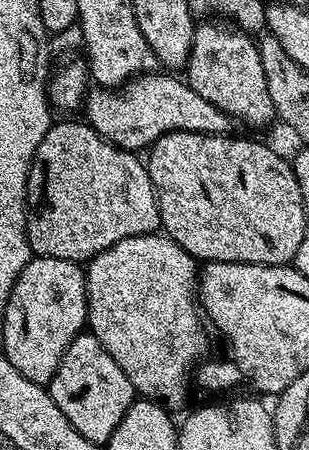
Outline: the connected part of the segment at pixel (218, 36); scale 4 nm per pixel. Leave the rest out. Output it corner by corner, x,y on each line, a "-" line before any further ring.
206,20
195,25
192,52
184,71
185,81
189,82
192,92
204,96
208,104
216,104
220,112
224,112
235,123
243,122
246,126
266,126
275,121
272,95
268,92
268,80
264,77
264,64
258,51
257,41
241,29
230,26
217,26
217,21

